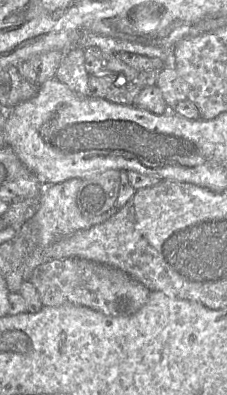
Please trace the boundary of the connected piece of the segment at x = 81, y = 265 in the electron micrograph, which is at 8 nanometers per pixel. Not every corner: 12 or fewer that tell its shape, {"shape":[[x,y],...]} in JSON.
{"shape":[[79,258],[37,266],[43,306],[128,317],[151,290],[126,272]]}

